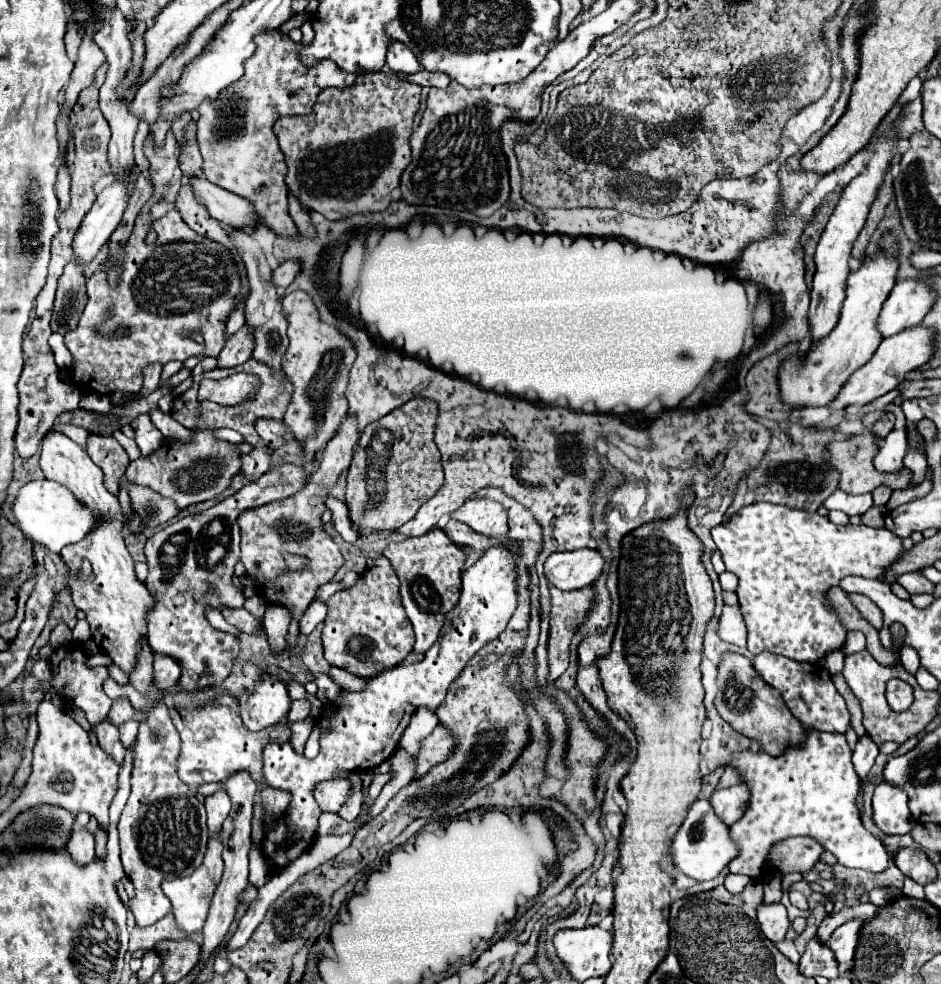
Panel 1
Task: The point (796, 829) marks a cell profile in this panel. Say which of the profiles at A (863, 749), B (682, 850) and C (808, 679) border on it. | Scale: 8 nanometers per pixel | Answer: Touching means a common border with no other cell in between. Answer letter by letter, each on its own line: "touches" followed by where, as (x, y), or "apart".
A: touches (858, 784)
B: touches (736, 843)
C: touches (826, 731)

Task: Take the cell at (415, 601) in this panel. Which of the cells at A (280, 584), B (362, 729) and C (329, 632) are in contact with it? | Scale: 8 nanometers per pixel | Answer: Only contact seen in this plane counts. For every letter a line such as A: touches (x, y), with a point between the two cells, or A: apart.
A: apart
B: touches (447, 613)
C: touches (401, 599)

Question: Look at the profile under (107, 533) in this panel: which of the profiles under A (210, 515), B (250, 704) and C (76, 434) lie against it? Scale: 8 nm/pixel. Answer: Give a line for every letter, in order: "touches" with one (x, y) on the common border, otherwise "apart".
A: touches (150, 610)
B: apart
C: touches (69, 437)

